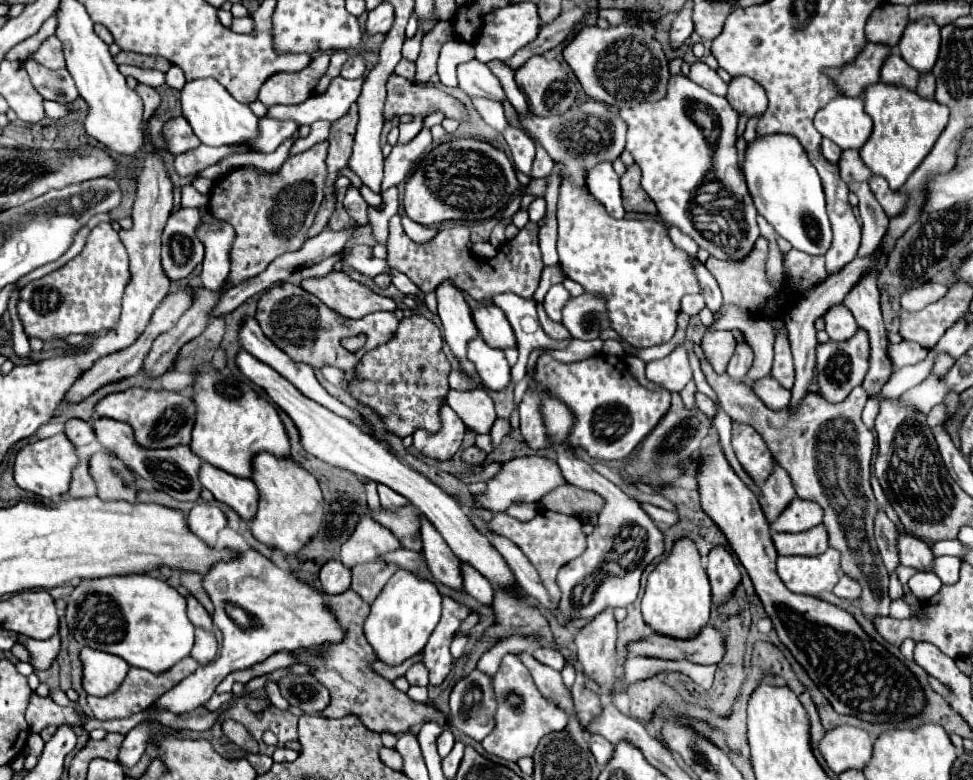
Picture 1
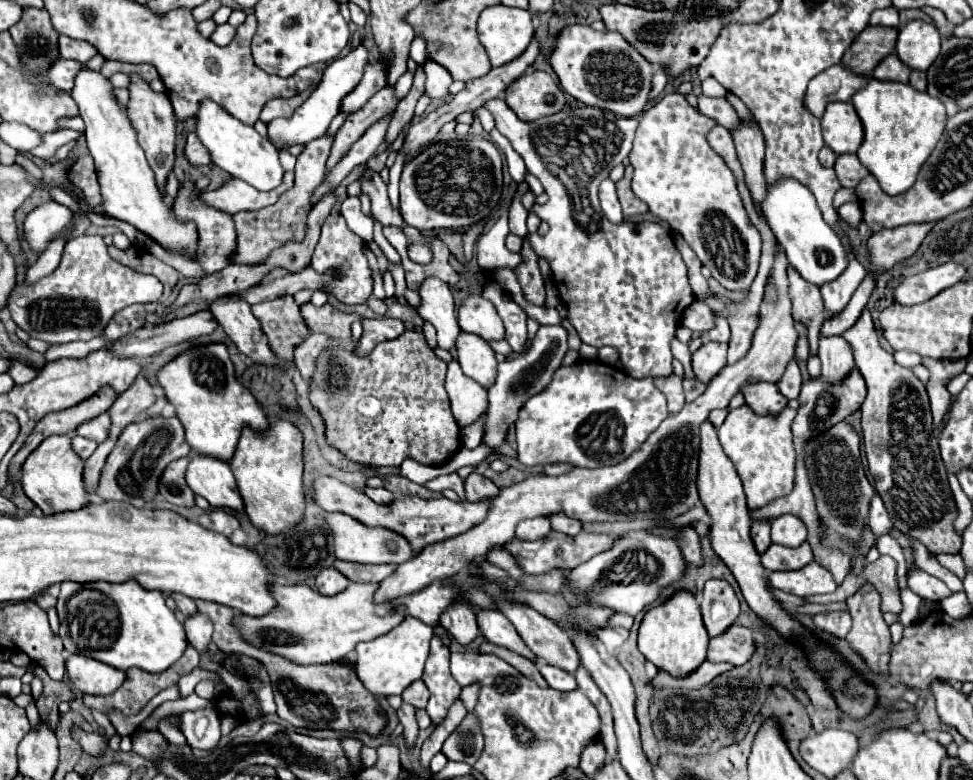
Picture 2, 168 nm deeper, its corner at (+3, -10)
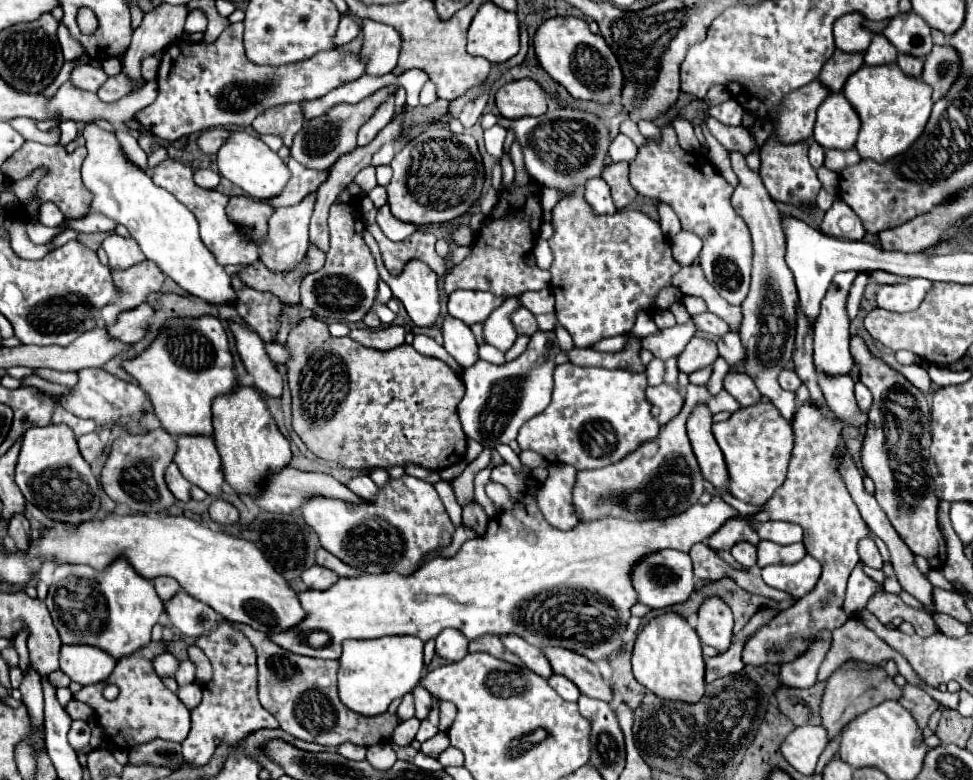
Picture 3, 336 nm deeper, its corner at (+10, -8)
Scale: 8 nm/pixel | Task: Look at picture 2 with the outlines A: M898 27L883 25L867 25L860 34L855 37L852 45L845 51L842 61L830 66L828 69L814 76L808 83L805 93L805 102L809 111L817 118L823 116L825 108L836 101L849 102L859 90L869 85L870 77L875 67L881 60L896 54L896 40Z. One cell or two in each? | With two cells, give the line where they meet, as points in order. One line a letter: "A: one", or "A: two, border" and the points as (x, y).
A: two, border (841, 61), (854, 71), (870, 76)

